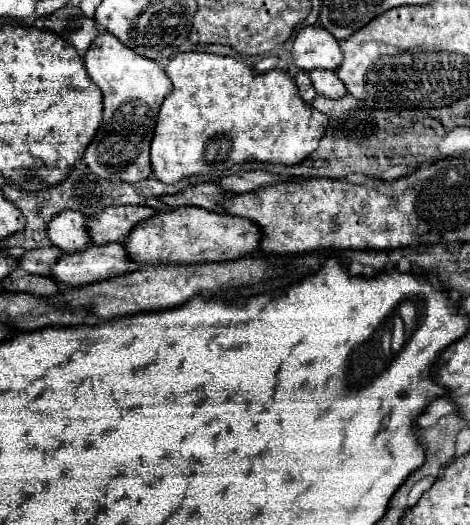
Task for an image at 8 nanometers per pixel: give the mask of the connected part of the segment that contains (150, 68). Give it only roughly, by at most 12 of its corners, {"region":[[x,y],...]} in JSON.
{"region":[[114,34],[84,56],[104,94],[100,132],[92,174],[140,182],[172,82]]}

